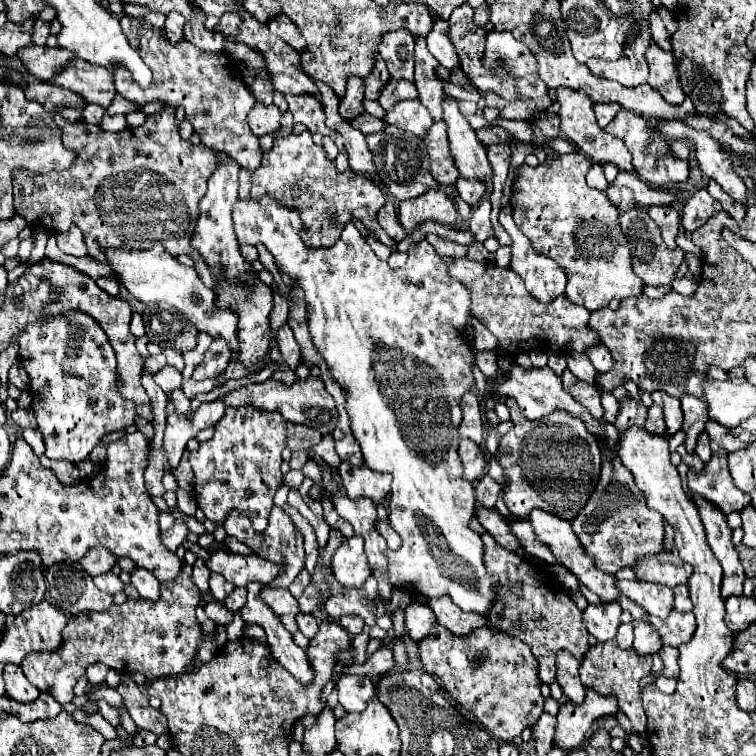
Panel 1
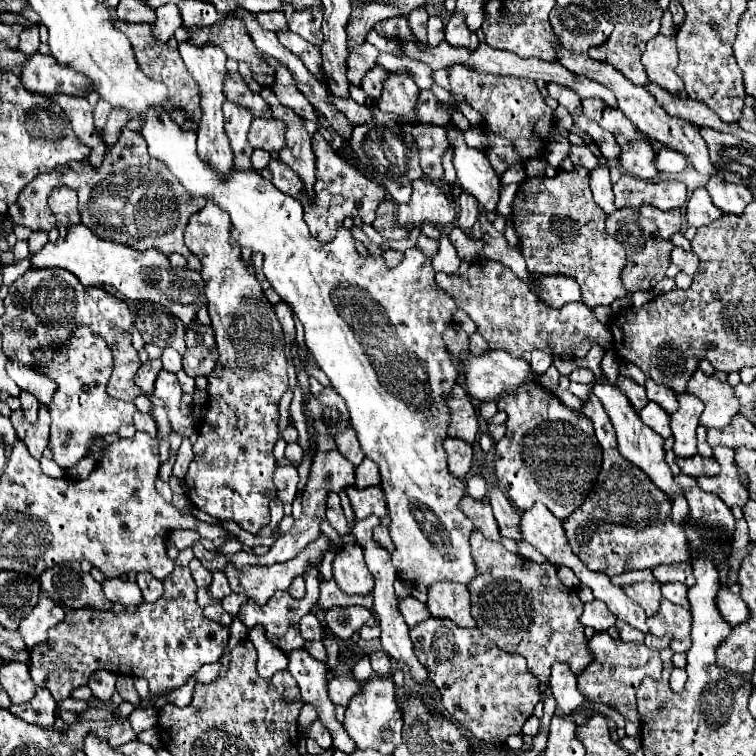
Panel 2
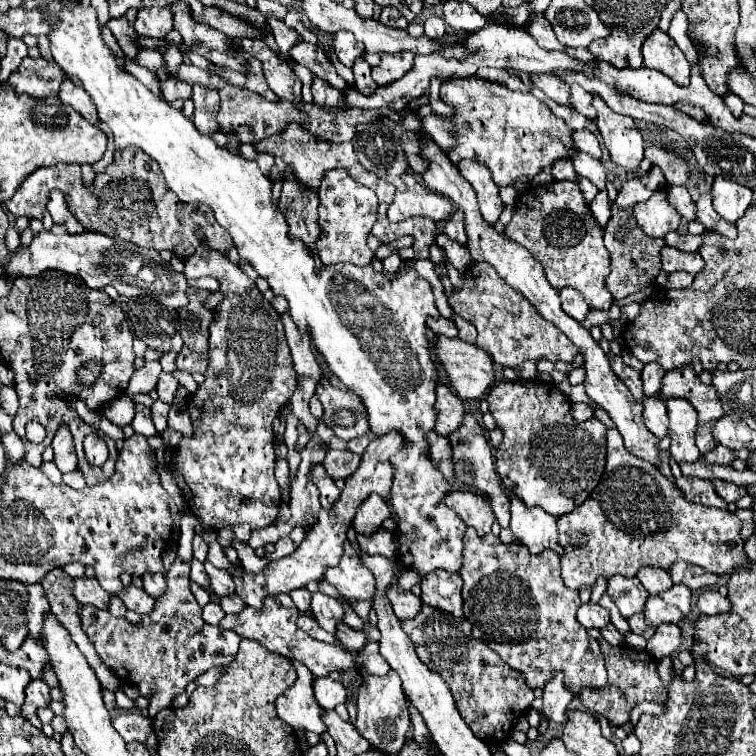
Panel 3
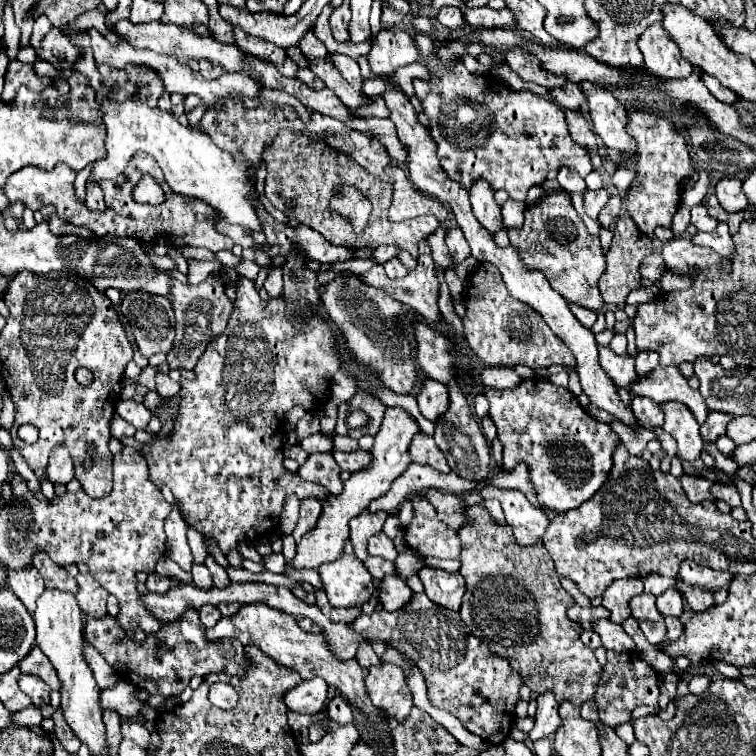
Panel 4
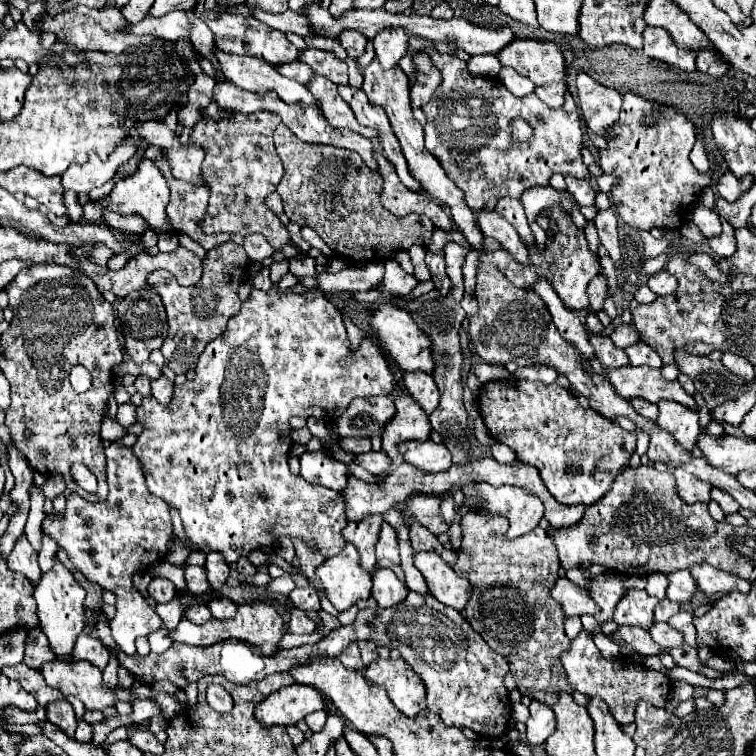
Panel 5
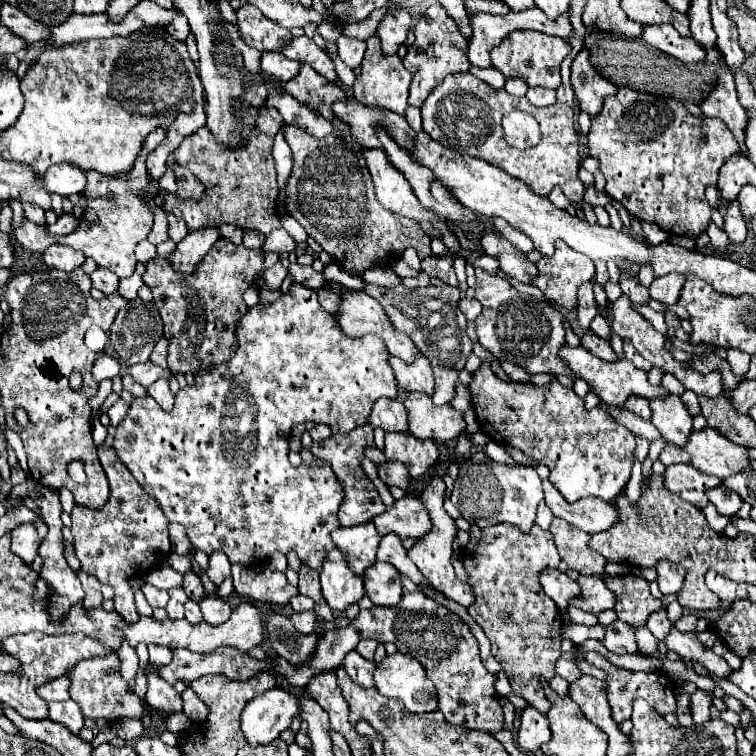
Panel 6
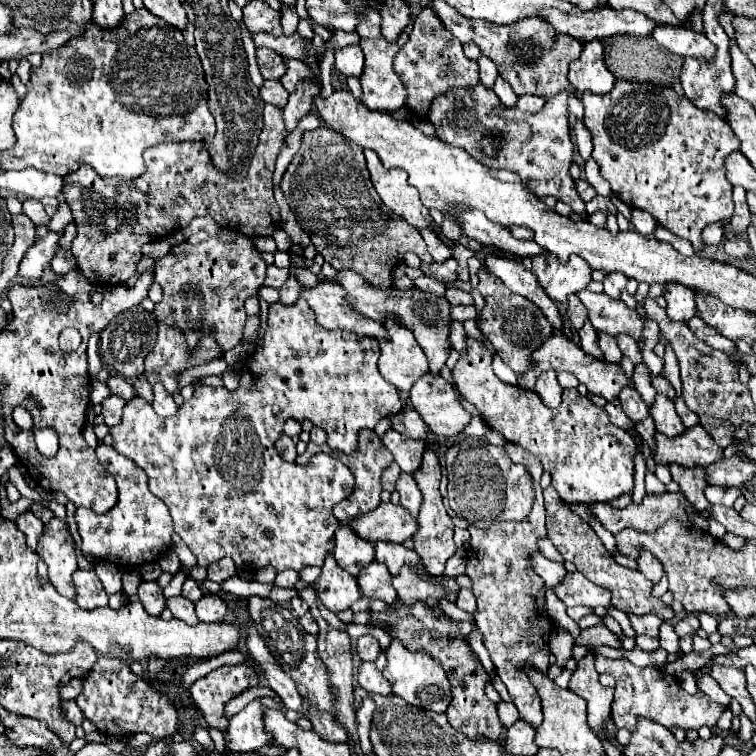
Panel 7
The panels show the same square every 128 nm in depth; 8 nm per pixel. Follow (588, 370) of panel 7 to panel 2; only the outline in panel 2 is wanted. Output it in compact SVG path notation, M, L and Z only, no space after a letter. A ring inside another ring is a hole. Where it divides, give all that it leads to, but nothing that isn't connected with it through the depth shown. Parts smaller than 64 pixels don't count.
M700 368L688 380L688 394L702 400L702 426L704 428L724 428L730 424L732 416L738 412L738 400L728 382L718 382L714 376L706 376Z

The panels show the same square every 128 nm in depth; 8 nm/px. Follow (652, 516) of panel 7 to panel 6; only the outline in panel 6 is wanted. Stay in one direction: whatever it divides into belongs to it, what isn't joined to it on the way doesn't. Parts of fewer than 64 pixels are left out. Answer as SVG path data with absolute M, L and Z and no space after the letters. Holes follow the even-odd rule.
M544 480L544 500L554 516L570 522L572 526L588 534L606 532L620 520L616 504L596 498L570 504L564 500L564 496L560 496L560 492L550 484L550 480Z

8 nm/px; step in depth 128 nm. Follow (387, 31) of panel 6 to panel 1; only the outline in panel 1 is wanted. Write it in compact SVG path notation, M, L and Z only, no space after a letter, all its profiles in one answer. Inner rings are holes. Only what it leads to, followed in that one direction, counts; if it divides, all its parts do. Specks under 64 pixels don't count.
M412 98L412 100L396 100L396 104L390 110L386 110L384 122L394 124L422 138L424 132L428 130L428 124L432 124L432 116L420 102L420 98Z

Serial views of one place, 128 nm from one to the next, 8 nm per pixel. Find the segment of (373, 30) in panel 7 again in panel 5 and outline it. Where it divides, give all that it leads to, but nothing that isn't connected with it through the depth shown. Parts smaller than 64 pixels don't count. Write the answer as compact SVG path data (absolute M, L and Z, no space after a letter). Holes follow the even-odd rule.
M372 60L366 70L364 70L364 82L362 82L362 90L364 94L368 96L370 104L372 106L382 106L390 124L392 124L392 130L396 134L396 138L400 140L400 146L402 146L402 152L404 152L404 158L408 162L408 168L410 168L410 174L422 184L422 188L432 194L436 200L440 200L442 204L446 204L452 212L452 220L454 224L462 230L462 234L466 236L466 240L476 248L480 250L482 248L482 234L480 230L476 228L474 224L474 212L468 208L466 200L464 200L464 192L448 178L448 174L444 172L444 168L440 166L440 162L426 150L424 146L424 132L422 132L422 126L418 124L418 120L414 120L412 116L412 106L410 106L410 84L408 84L408 76L404 74L404 70L400 66L394 66L392 70L382 70L380 62Z

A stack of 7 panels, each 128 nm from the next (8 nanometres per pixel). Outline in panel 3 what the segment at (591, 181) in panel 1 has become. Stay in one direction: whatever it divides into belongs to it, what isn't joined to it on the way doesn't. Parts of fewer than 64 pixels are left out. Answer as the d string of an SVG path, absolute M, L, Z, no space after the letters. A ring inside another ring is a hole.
M600 190L598 192L598 196L590 202L590 212L592 212L592 216L594 216L594 220L598 222L598 226L604 230L606 228L606 224L608 224L608 220L610 220L610 214L612 214L612 202L608 200L608 196L606 196L606 190Z

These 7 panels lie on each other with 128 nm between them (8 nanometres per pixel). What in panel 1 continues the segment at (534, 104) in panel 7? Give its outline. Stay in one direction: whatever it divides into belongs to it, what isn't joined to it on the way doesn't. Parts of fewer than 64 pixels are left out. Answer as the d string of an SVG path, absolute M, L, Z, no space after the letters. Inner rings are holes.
M594 104L594 114L600 128L604 128L612 120L612 116L616 116L616 112L620 110L622 110L620 104Z

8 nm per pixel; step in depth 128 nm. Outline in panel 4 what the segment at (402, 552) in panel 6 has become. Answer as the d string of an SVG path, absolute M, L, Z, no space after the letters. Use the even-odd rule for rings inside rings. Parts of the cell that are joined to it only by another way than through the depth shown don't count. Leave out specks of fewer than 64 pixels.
M378 532L376 536L372 536L368 540L368 554L370 556L382 556L382 558L386 558L390 562L394 562L396 556L398 556L392 540L384 532Z

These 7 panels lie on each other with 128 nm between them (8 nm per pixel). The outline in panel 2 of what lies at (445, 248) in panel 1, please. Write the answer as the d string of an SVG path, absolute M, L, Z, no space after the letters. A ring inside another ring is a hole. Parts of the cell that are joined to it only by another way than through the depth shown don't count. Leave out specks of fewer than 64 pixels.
M422 234L422 238L418 240L416 248L418 248L424 256L432 258L432 256L438 252L438 240L432 240L432 238L428 238L428 236L424 236L424 234Z

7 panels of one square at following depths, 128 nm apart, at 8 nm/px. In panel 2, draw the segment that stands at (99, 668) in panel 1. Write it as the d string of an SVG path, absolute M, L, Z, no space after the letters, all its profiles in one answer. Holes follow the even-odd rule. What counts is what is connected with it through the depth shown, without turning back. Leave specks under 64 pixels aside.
M100 670L100 672L94 672L92 674L92 680L88 682L92 694L100 700L110 700L112 694L116 692L114 688L114 682L116 682L116 674L108 672L108 670Z

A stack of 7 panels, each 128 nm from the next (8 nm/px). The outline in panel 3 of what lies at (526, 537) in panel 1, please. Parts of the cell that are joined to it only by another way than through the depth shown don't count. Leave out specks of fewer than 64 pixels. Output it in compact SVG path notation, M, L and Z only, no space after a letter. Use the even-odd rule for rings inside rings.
M466 412L462 426L458 430L450 432L448 434L448 440L452 444L452 458L454 458L454 474L456 474L456 480L462 482L462 484L466 484L466 486L470 486L470 488L474 488L474 490L480 490L480 492L488 494L494 516L498 518L500 526L506 528L508 522L510 522L508 494L500 486L496 468L494 468L494 460L492 460L492 450L490 450L490 444L486 440L486 436L484 436L484 428L480 426L480 422L470 412Z

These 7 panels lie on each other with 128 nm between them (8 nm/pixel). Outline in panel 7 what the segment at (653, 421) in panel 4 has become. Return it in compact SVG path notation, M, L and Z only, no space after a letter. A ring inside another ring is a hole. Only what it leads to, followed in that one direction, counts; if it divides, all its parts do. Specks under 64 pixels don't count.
M624 388L620 392L618 400L620 400L624 412L628 414L628 418L632 422L640 422L640 420L644 420L648 416L648 408L646 408L644 400L640 398L640 394L636 392L636 388Z

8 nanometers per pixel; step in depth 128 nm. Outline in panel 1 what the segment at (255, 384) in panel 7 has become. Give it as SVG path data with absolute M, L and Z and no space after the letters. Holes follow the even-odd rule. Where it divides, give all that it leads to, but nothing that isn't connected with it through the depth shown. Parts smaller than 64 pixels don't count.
M200 16L200 20L188 20L184 26L184 40L194 44L196 48L204 52L224 52L224 36L216 36L214 32L204 28L206 16ZM216 150L218 166L208 178L208 192L200 200L200 216L196 222L196 230L192 232L192 248L196 248L206 264L210 266L212 280L216 284L216 306L228 308L238 316L238 344L240 350L232 350L232 360L240 362L244 368L258 364L258 360L268 360L270 344L272 344L272 328L270 328L270 312L272 312L272 290L266 286L254 266L240 254L240 244L234 234L232 224L232 206L238 200L238 172L240 164L230 158L226 152ZM252 404L226 408L224 416L214 426L214 436L200 442L200 448L190 452L194 470L194 496L206 518L222 524L232 510L248 516L254 530L262 532L268 526L272 498L282 486L282 450L286 446L286 420L280 412L264 412Z

